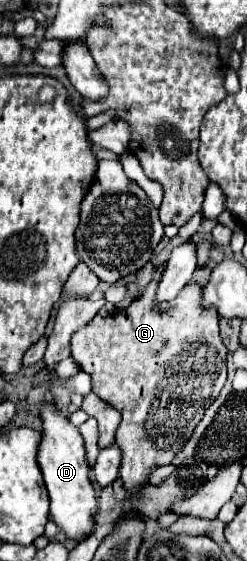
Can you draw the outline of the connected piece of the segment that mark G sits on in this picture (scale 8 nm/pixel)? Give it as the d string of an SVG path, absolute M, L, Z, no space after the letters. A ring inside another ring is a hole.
M161 268L145 294L125 312L95 316L71 340L71 354L91 376L93 392L123 416L115 444L121 450L119 476L131 492L147 484L145 478L153 468L171 464L227 380L227 348L219 336L219 316L213 308L201 312L201 286L189 284L175 300L153 304L157 276Z

